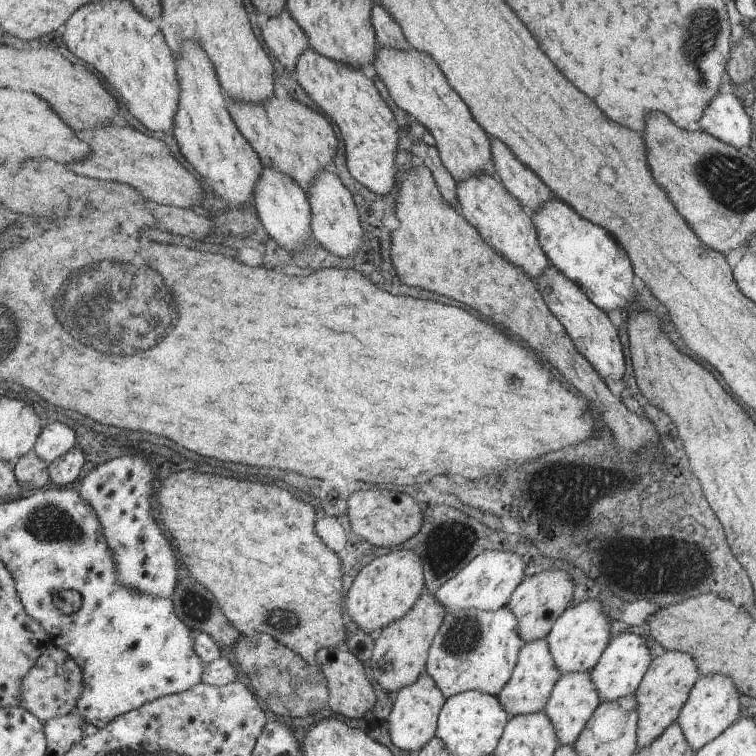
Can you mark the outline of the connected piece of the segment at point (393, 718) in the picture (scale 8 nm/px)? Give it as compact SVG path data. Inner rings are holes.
M428 672L421 675L415 684L400 689L397 692L392 711L387 717L393 744L407 752L425 748L429 744L429 740L436 736L438 719L446 699L447 697Z

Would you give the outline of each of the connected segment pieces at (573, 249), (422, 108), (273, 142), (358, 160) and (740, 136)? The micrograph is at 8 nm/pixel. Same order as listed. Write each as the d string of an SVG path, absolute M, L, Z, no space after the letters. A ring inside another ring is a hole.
M556 195L533 216L543 252L547 253L553 266L565 273L569 280L576 281L597 306L606 313L609 310L625 310L627 306L635 308L635 270L621 244L611 240L601 226L595 226L591 220L579 216L573 205Z
M380 48L377 58L373 64L373 72L382 79L383 83L392 97L392 100L411 118L424 124L435 137L436 146L440 150L443 164L450 170L457 182L465 182L471 176L481 176L481 174L494 175L496 168L493 160L492 138L488 132L471 116L469 106L465 100L449 86L445 74L437 66L437 62L419 50L399 50L399 48Z
M273 94L271 98L257 104L245 100L229 100L228 109L245 138L261 156L264 166L289 174L293 180L297 180L297 184L301 184L306 193L309 193L317 176L325 168L333 167L341 144L335 128L323 114L301 104L290 95L279 99Z
M311 46L300 57L294 71L298 84L323 113L333 120L342 134L351 174L383 198L395 188L395 182L399 179L397 148L401 128L393 110L379 94L375 82L373 84L370 74L363 68L353 68L351 64L331 60Z
M735 94L717 95L698 120L700 130L733 148L747 151L747 144L751 140L751 124L741 103Z

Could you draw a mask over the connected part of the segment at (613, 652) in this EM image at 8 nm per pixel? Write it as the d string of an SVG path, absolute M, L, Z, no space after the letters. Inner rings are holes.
M633 632L616 635L604 655L601 656L600 663L591 671L593 680L597 684L597 692L601 696L601 703L633 695L640 686L641 679L644 678L645 671L649 666L651 666L649 652L647 652L643 638L639 638L639 635Z

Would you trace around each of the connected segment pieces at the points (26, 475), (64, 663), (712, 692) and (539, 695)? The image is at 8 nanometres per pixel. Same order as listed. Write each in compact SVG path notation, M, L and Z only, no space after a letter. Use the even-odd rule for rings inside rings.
M36 449L25 454L15 465L16 475L22 488L35 491L45 488L49 481L51 482L49 465L37 454Z
M50 642L45 646L37 664L33 665L32 671L25 675L25 680L21 680L21 707L27 708L46 723L67 716L73 708L78 708L77 703L84 692L84 669L73 656L69 656L69 652Z
M723 674L699 676L696 680L679 718L675 720L683 730L684 738L693 751L699 751L705 744L719 736L737 718L737 712L739 712L737 691L732 678Z
M546 637L526 643L521 649L520 659L517 661L516 671L513 672L512 679L505 685L504 690L498 694L505 712L512 718L543 711L549 704L553 688L557 686L557 682L562 675L561 670L557 668L555 656L553 656L552 649L549 648L549 640Z

